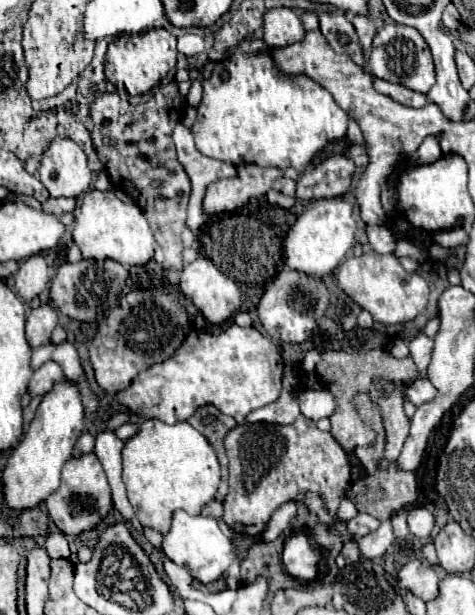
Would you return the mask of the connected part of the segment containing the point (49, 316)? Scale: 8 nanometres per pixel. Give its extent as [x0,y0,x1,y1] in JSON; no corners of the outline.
[25,304,57,348]

